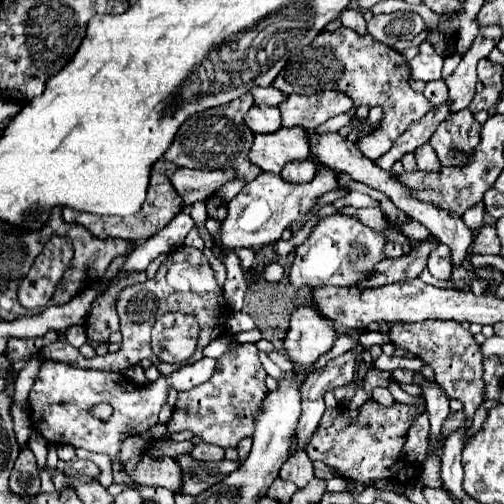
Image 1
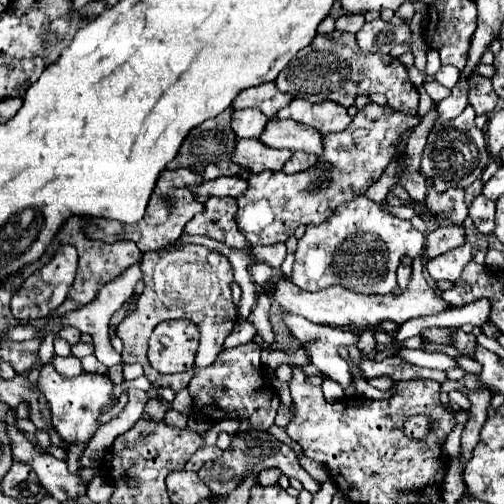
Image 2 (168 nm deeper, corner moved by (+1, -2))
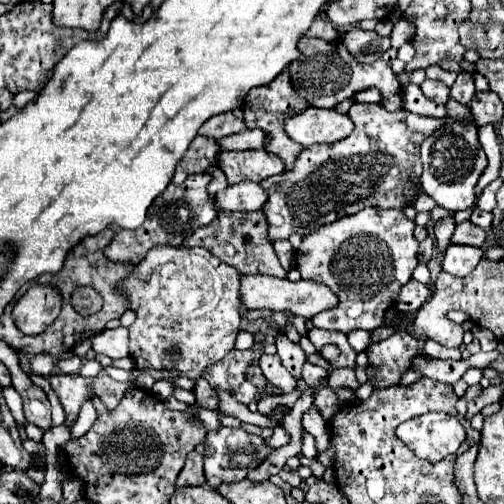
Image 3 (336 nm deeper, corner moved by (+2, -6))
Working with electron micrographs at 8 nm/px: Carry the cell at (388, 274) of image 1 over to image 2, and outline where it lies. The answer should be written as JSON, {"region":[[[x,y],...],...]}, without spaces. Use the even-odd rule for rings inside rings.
{"region":[[[463,226],[437,228],[431,234],[427,234],[425,254],[427,254],[427,258],[435,258],[435,256],[439,256],[447,250],[463,246],[465,242],[467,242],[467,238],[465,238],[465,228]]]}

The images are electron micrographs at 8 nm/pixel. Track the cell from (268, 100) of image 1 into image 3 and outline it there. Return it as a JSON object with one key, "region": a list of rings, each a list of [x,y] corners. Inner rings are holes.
{"region":[[[288,72],[280,74],[280,78],[276,78],[276,82],[270,82],[268,86],[258,86],[258,88],[252,88],[248,92],[248,98],[244,100],[244,120],[246,120],[246,126],[248,128],[262,128],[266,130],[274,142],[268,142],[266,144],[266,150],[280,156],[286,164],[286,170],[292,170],[294,168],[294,162],[296,158],[300,156],[300,152],[304,150],[304,146],[296,144],[296,142],[284,142],[286,140],[286,132],[284,132],[284,118],[286,116],[292,116],[296,112],[302,112],[304,108],[308,108],[308,104],[298,96],[294,94],[290,82],[288,82]]]}

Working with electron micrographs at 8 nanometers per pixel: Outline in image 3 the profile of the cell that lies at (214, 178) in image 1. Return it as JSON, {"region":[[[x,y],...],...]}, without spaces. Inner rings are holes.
{"region":[[[240,182],[234,186],[228,186],[226,190],[218,192],[214,196],[216,204],[222,210],[240,210],[240,212],[252,212],[252,210],[260,210],[266,202],[266,194],[264,190],[256,184],[256,182]]]}

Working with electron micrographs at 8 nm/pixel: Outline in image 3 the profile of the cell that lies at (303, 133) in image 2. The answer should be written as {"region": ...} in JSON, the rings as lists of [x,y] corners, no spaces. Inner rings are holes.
{"region":[[[260,128],[254,130],[242,130],[240,134],[232,134],[228,138],[220,140],[222,150],[254,150],[254,148],[264,148],[268,142],[268,134]]]}

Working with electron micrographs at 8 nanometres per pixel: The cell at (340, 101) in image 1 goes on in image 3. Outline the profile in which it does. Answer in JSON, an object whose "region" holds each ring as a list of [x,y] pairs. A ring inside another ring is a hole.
{"region":[[[308,108],[302,110],[300,114],[288,116],[284,120],[284,130],[286,134],[302,144],[304,148],[312,146],[312,144],[326,144],[326,142],[338,142],[342,138],[346,138],[352,130],[354,124],[346,114],[332,110],[316,110],[316,108]]]}

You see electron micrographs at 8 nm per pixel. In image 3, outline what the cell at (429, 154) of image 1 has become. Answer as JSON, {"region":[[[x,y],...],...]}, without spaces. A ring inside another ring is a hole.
{"region":[[[446,216],[446,218],[440,218],[436,224],[434,224],[434,234],[436,234],[436,246],[438,250],[446,250],[450,246],[450,236],[454,232],[454,216]]]}

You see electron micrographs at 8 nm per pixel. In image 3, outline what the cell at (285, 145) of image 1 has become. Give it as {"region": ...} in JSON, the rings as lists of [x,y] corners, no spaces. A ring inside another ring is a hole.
{"region":[[[246,150],[246,152],[228,152],[220,154],[220,168],[224,170],[230,184],[244,180],[260,182],[268,176],[284,172],[284,162],[266,152],[266,150]]]}

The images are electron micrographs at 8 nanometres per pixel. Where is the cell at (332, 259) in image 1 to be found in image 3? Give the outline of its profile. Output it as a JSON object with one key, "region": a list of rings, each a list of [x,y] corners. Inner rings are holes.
{"region":[[[364,208],[358,214],[340,218],[306,234],[302,246],[296,250],[296,270],[304,280],[326,284],[340,298],[336,310],[318,314],[312,324],[344,334],[350,334],[352,330],[372,332],[382,326],[384,314],[396,304],[400,288],[418,266],[414,226],[416,224],[400,210]]]}

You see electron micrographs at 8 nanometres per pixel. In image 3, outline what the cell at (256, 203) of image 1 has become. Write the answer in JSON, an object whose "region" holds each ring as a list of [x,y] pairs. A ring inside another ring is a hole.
{"region":[[[352,104],[347,116],[354,122],[354,132],[342,142],[320,144],[306,148],[296,160],[294,170],[270,176],[260,182],[264,192],[268,194],[268,202],[262,206],[262,212],[268,220],[268,240],[286,240],[290,234],[308,234],[324,224],[330,224],[338,218],[356,214],[364,208],[404,208],[414,202],[414,198],[422,192],[420,188],[420,142],[438,130],[442,124],[452,122],[450,118],[426,118],[412,114],[408,110],[400,110],[396,114],[384,110],[380,104]]]}

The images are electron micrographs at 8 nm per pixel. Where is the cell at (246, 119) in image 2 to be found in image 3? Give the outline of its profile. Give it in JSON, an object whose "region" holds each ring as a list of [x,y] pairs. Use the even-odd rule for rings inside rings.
{"region":[[[232,112],[228,114],[220,114],[216,118],[210,118],[202,128],[200,128],[200,134],[204,136],[210,136],[210,138],[224,138],[224,136],[230,136],[230,134],[238,134],[246,128],[244,120],[236,118]]]}

